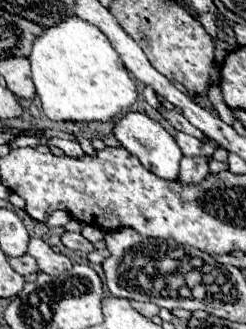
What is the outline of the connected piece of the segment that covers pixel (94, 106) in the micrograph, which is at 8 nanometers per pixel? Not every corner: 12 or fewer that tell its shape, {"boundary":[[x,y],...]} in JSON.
{"boundary":[[78,16],[32,44],[56,122],[112,120],[138,94],[108,38]]}

